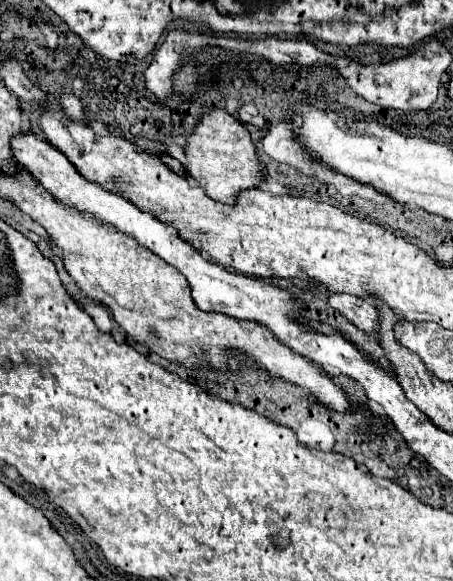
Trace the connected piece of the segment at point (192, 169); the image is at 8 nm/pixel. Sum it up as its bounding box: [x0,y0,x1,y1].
[186,110,264,204]

